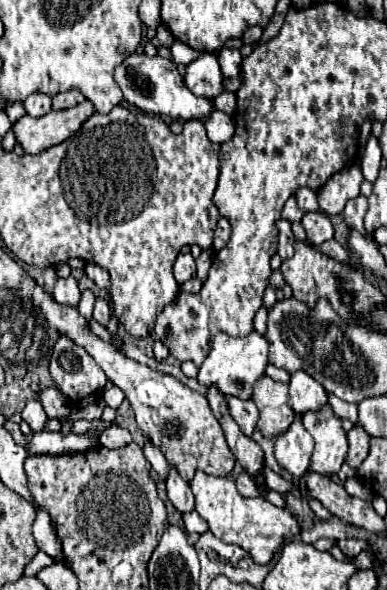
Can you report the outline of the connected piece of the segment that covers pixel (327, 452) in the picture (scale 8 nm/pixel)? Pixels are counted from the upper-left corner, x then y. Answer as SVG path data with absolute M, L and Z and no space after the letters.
M326 403L318 411L304 413L302 423L316 441L310 469L320 475L338 473L348 451L348 439L346 431L342 429L342 419L336 417L332 407Z

